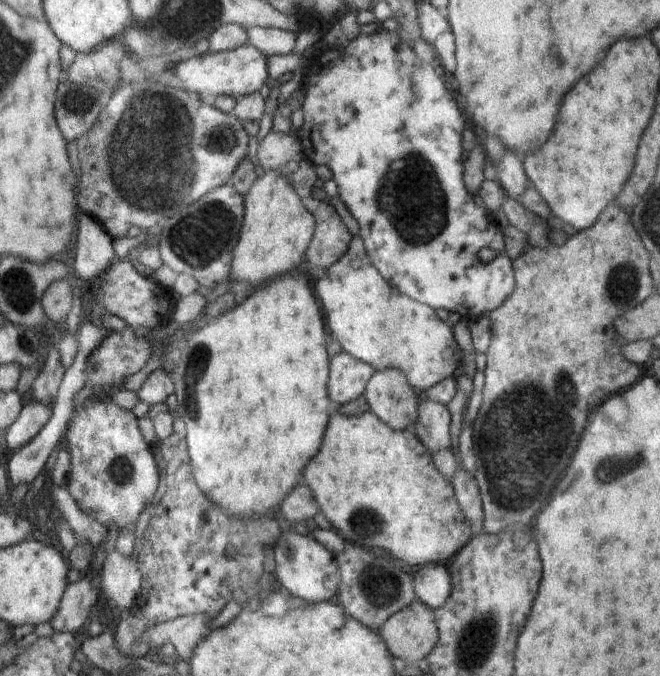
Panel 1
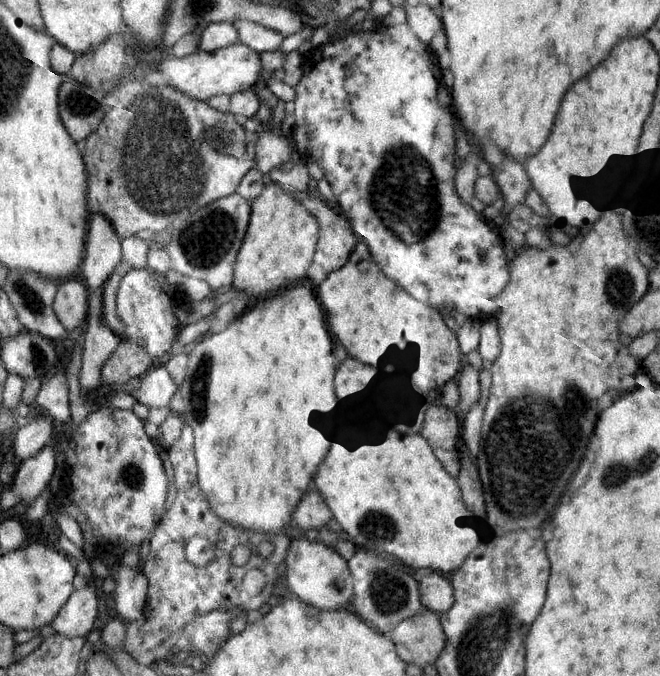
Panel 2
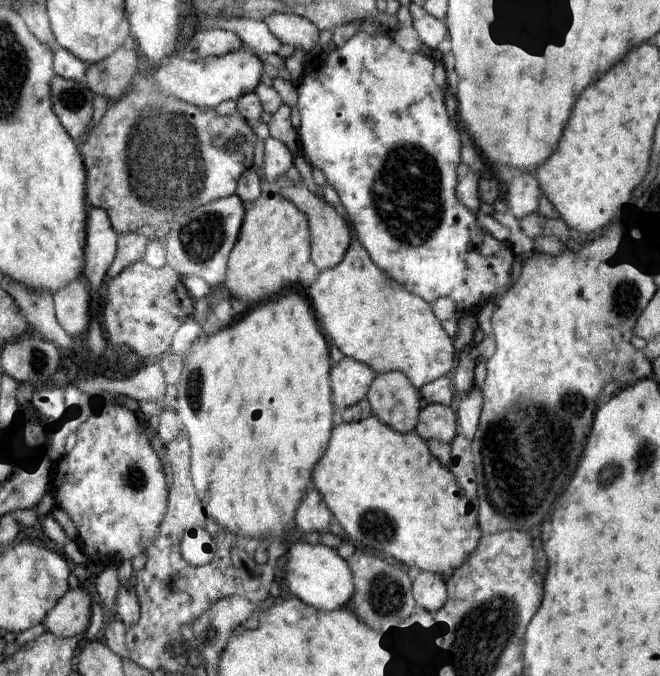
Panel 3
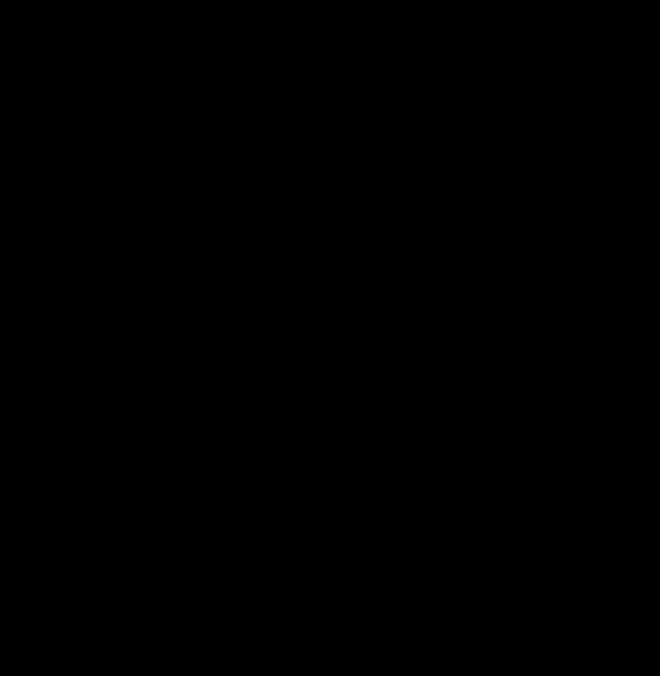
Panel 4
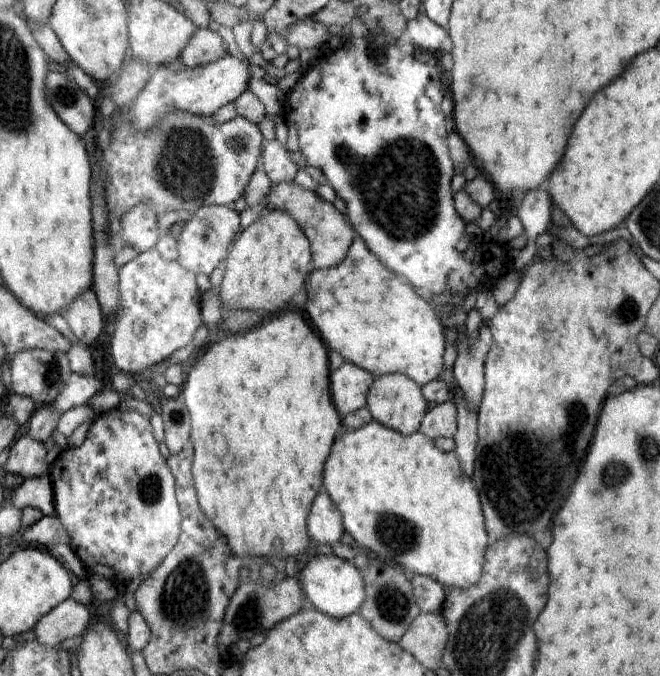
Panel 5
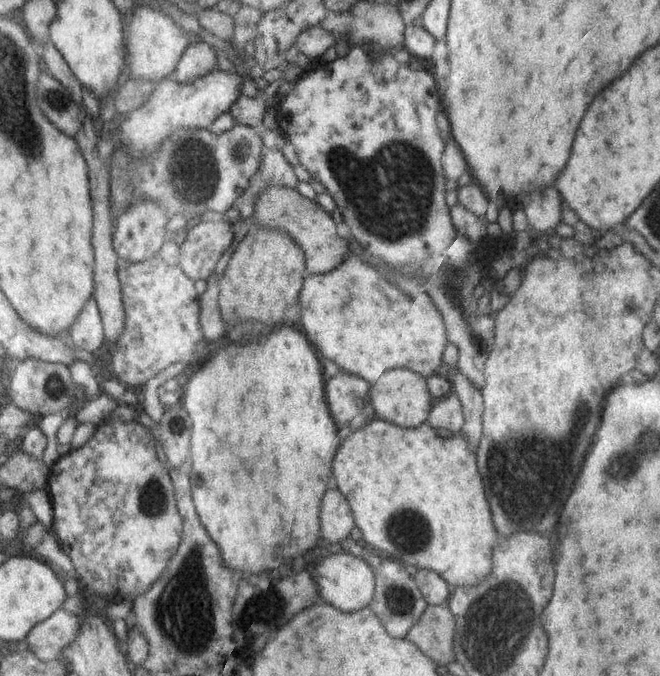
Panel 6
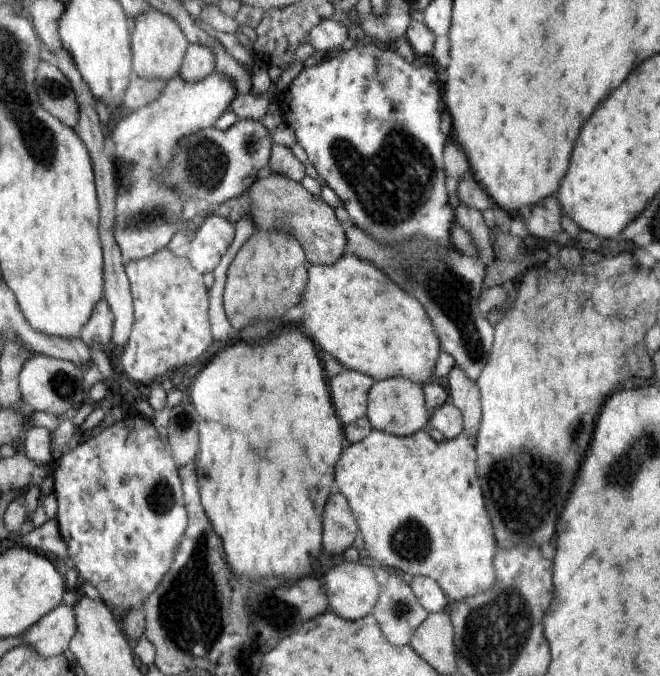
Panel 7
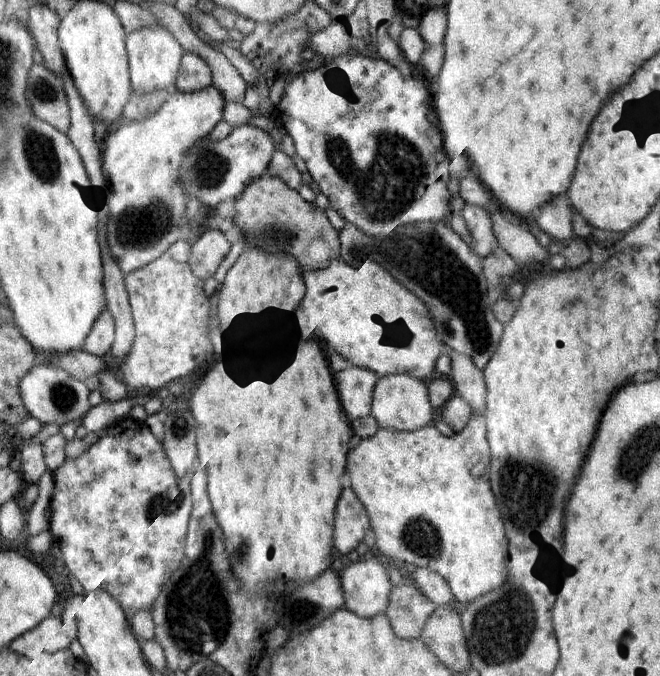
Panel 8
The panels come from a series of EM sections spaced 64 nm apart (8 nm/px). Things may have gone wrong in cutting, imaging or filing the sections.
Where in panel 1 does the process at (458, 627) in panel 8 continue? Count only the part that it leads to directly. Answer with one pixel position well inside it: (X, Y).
(411, 634)

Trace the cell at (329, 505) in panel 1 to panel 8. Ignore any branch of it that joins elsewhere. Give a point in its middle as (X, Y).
(429, 496)

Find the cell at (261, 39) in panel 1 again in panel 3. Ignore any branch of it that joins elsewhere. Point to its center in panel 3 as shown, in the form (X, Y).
(255, 34)

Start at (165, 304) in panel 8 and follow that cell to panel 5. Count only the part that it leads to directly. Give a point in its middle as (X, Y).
(160, 308)

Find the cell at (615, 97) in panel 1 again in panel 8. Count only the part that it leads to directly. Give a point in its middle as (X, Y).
(633, 152)

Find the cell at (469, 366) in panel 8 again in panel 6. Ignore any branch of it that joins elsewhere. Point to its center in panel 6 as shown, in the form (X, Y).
(472, 397)

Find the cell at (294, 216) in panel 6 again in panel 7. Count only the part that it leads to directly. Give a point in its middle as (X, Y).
(278, 203)

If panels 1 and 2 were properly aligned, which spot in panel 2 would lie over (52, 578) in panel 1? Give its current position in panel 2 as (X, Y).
(58, 581)

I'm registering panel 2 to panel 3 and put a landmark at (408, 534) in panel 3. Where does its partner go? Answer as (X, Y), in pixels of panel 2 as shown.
(414, 537)

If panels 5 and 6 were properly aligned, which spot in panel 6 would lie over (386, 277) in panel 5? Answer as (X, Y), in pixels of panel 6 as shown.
(382, 284)

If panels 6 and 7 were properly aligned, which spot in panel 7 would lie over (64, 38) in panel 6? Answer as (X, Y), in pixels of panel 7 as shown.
(68, 31)

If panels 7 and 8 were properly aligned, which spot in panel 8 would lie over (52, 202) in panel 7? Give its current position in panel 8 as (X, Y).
(47, 208)

